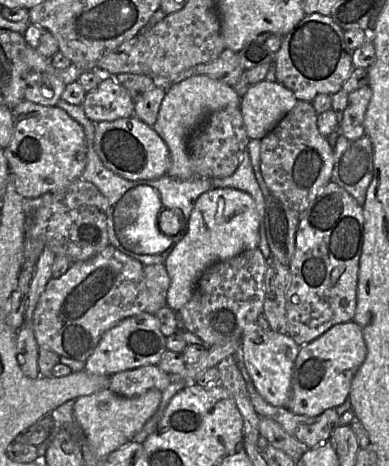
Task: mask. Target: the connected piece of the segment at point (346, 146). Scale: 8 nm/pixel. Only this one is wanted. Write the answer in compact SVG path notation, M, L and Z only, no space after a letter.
M340 134L333 148L331 181L345 189L360 206L365 203L373 179L373 157L373 146L367 135L349 140Z

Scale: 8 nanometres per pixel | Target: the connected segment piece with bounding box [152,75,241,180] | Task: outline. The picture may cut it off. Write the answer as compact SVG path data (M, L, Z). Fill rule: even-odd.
M206 75L193 76L170 85L166 89L157 121L152 126L169 149L170 167L166 175L179 180L198 177L188 152L190 137L204 125L211 113L227 107L239 108L240 102L241 96L233 87Z

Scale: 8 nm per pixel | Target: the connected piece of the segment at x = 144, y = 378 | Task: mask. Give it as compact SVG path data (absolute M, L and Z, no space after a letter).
M149 365L109 376L108 389L119 396L134 398L152 389L163 392L170 384L170 375L158 365Z

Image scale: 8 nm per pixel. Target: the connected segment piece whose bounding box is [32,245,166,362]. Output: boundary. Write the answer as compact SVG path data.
M109 245L89 260L72 263L59 278L51 278L32 317L39 347L84 362L104 333L120 321L143 312L155 315L166 306L166 294L148 287L143 267L138 260Z

